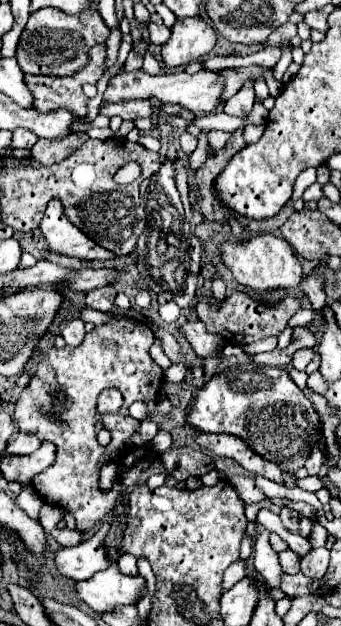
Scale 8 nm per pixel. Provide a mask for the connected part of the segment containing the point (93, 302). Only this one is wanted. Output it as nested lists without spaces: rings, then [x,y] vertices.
[[[106,285],[106,287],[98,287],[98,289],[92,289],[86,293],[86,305],[96,309],[96,311],[102,311],[102,313],[110,313],[112,311],[112,301],[114,301],[114,295],[116,291]]]

